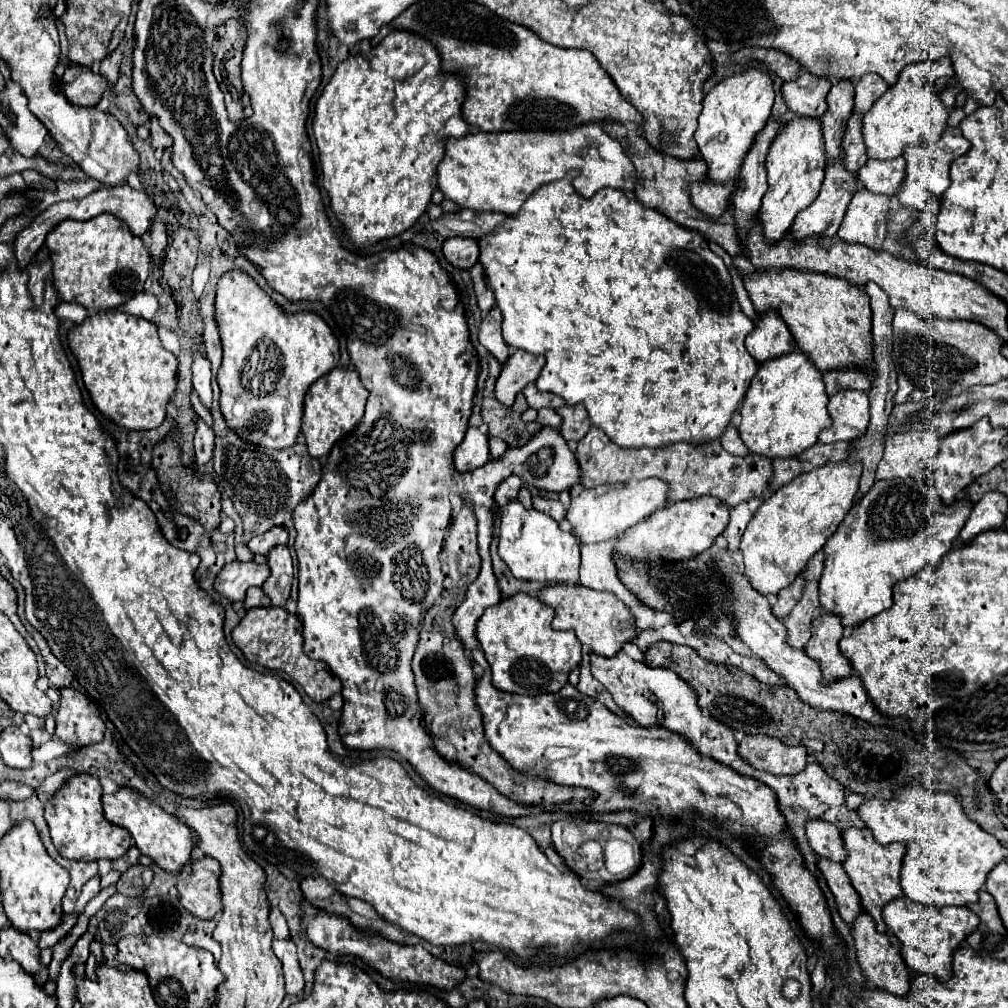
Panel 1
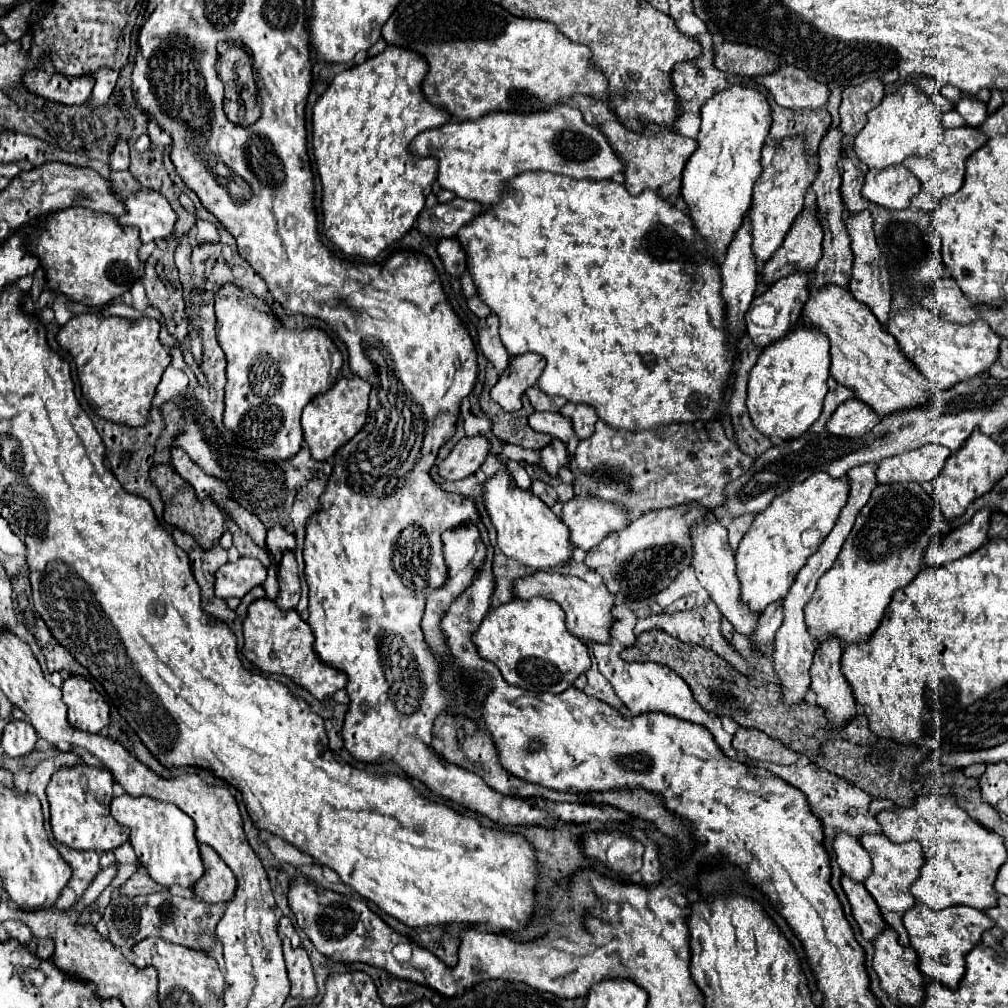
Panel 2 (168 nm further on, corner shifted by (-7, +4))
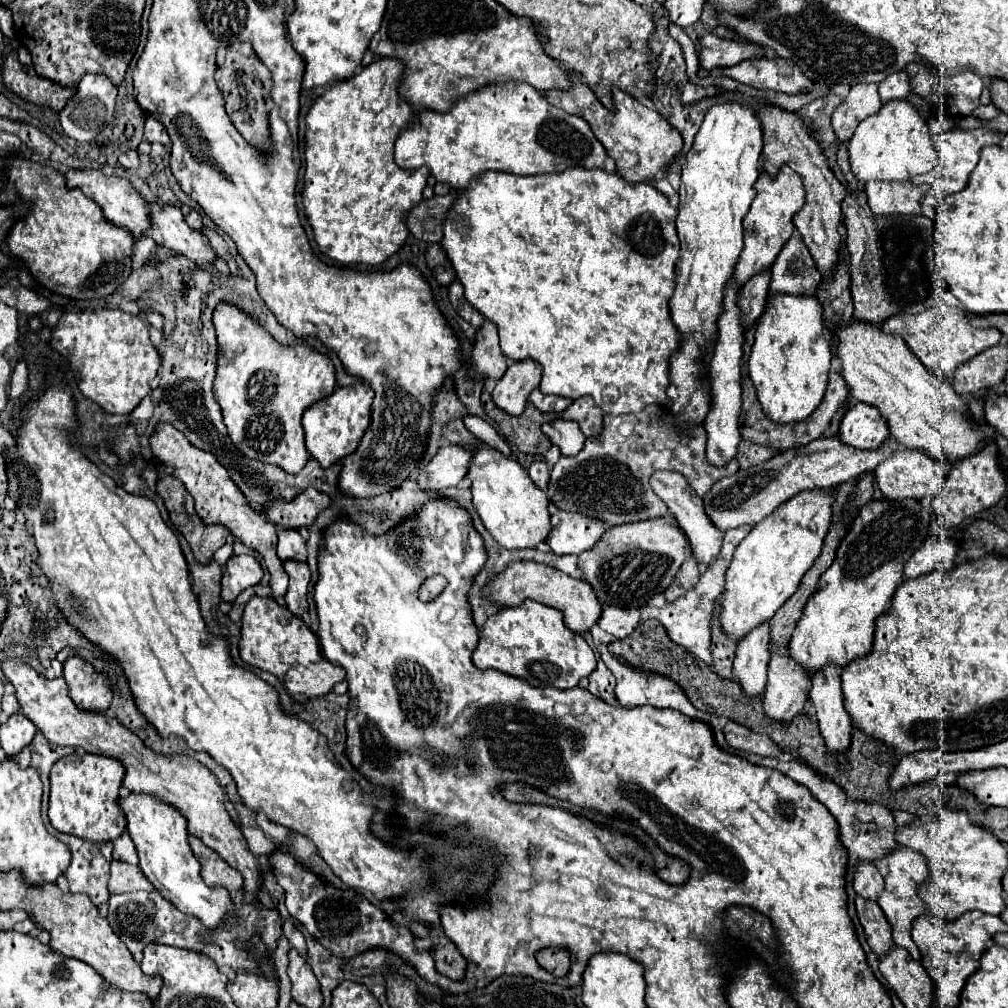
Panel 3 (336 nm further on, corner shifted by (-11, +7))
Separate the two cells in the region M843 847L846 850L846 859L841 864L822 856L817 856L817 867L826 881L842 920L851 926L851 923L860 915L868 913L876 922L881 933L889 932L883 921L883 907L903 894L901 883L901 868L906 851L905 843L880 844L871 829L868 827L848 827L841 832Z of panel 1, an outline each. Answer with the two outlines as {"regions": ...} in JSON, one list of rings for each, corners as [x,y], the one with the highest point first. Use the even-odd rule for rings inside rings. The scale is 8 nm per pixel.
{"regions":[[[[848,827],[841,832],[843,847],[846,850],[846,859],[842,862],[842,867],[848,874],[854,890],[860,896],[860,904],[863,912],[871,915],[871,919],[876,922],[876,927],[881,933],[889,932],[886,923],[883,921],[883,907],[900,897],[903,894],[901,883],[901,868],[906,851],[905,843],[880,844],[871,829],[868,827]]],[[[817,856],[817,867],[836,899],[840,917],[848,926],[851,926],[856,917],[863,913],[863,908],[860,904],[860,896],[854,890],[848,874],[842,864],[822,858],[822,856]]]]}

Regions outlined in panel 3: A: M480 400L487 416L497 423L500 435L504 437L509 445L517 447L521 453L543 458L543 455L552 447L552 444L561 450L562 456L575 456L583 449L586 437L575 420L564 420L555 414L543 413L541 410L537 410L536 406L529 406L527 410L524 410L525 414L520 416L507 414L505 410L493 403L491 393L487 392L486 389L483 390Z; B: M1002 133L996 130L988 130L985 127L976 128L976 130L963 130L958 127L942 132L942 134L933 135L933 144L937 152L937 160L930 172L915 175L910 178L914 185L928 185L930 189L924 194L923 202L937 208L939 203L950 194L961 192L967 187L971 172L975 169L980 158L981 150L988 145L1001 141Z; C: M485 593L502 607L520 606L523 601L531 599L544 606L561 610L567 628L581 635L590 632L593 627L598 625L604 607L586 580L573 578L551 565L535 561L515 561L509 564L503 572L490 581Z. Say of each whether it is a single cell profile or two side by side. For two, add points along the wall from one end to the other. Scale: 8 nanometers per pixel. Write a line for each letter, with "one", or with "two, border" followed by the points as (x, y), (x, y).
A: two, border (557, 416), (548, 419), (540, 426), (540, 431), (552, 443)
B: one
C: one

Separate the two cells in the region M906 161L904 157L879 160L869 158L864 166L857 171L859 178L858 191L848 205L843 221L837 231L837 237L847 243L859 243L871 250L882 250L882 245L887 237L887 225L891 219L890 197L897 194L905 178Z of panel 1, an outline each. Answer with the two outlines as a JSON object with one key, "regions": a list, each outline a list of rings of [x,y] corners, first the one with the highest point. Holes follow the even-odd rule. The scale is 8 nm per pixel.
{"regions":[[[[904,157],[879,160],[869,158],[857,171],[859,184],[875,194],[892,197],[901,188],[905,178],[906,161]]],[[[860,185],[842,218],[837,237],[871,250],[882,250],[891,219],[890,201],[887,195],[875,194]]]]}

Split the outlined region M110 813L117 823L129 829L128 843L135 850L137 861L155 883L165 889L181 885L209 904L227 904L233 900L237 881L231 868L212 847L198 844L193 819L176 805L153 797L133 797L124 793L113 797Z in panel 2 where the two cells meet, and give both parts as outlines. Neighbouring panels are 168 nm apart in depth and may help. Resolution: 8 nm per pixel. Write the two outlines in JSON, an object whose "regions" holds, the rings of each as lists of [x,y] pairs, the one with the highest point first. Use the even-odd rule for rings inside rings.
{"regions":[[[[128,793],[113,797],[110,813],[117,823],[129,829],[128,843],[135,850],[137,861],[147,870],[150,879],[165,889],[181,885],[193,890],[194,883],[204,874],[204,865],[195,838],[195,823],[189,815],[173,803],[148,796],[133,797]]],[[[199,844],[204,865],[204,874],[194,883],[196,898],[209,904],[225,903],[233,900],[237,881],[231,868],[209,845]]]]}

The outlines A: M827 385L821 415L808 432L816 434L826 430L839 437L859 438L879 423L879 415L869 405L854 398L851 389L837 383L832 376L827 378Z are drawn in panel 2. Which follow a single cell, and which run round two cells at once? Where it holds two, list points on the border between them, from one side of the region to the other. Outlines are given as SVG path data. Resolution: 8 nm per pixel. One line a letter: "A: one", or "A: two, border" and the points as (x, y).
A: two, border (853, 398), (847, 398), (829, 416), (825, 424), (826, 429)

